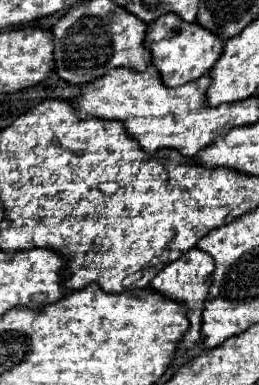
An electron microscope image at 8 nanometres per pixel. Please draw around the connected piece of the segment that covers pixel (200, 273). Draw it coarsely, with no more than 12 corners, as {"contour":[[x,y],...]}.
{"contour":[[199,248],[165,266],[149,284],[187,306],[189,330],[201,338],[201,310],[211,286],[211,256]]}

